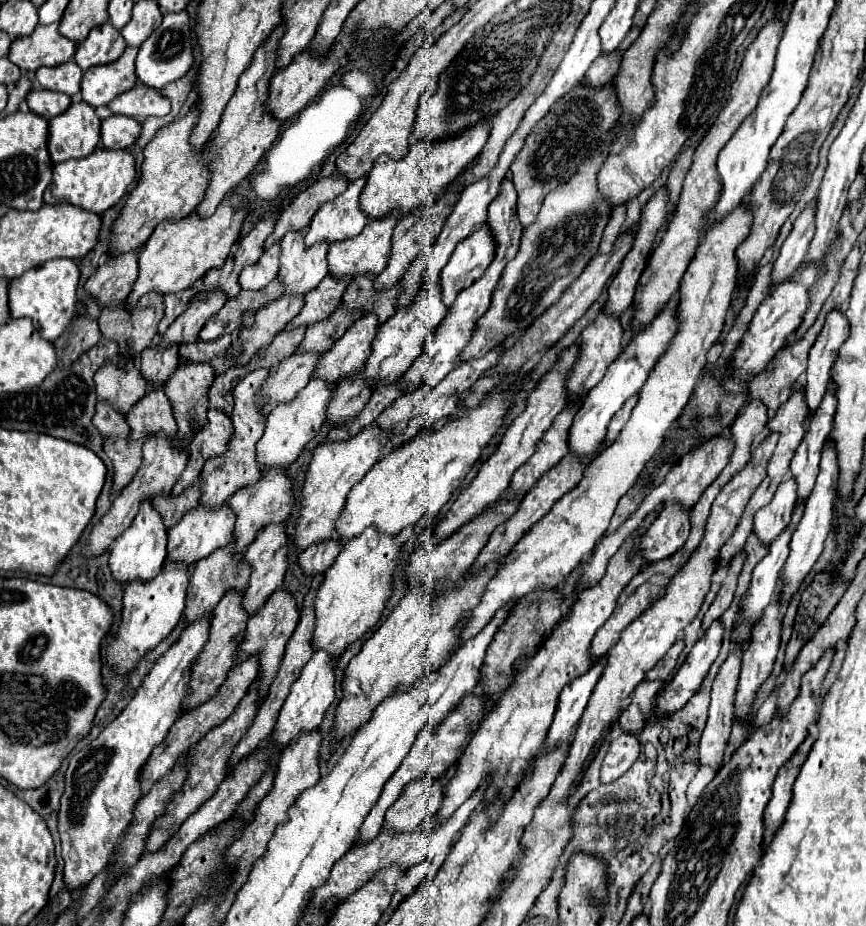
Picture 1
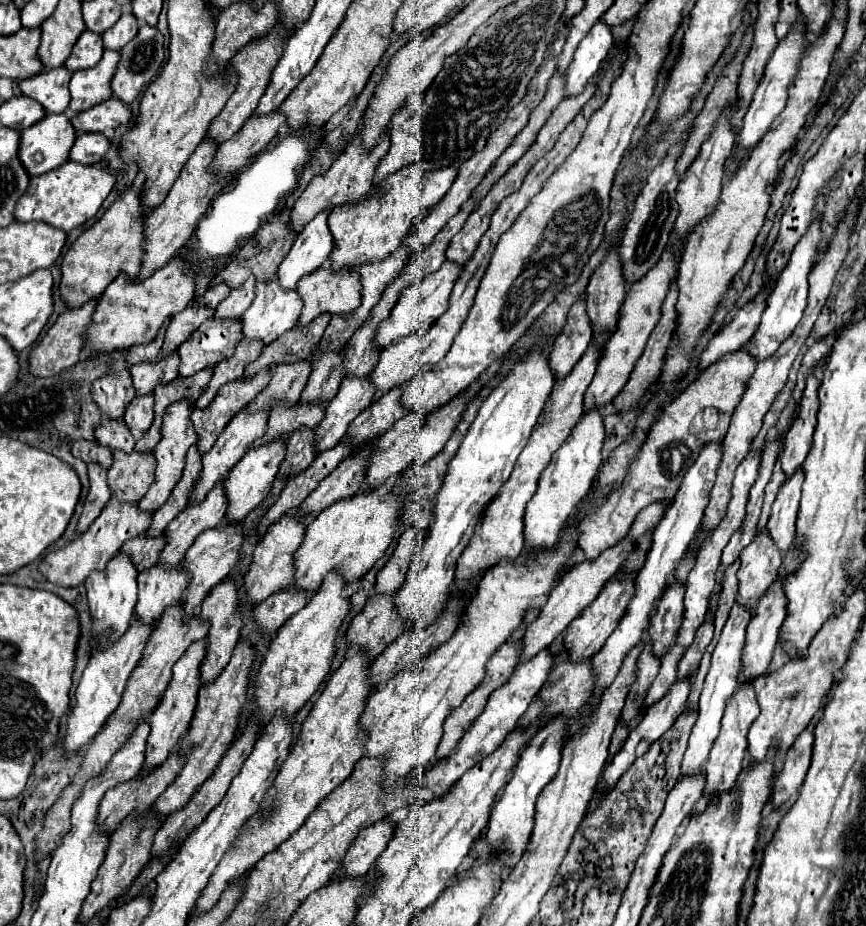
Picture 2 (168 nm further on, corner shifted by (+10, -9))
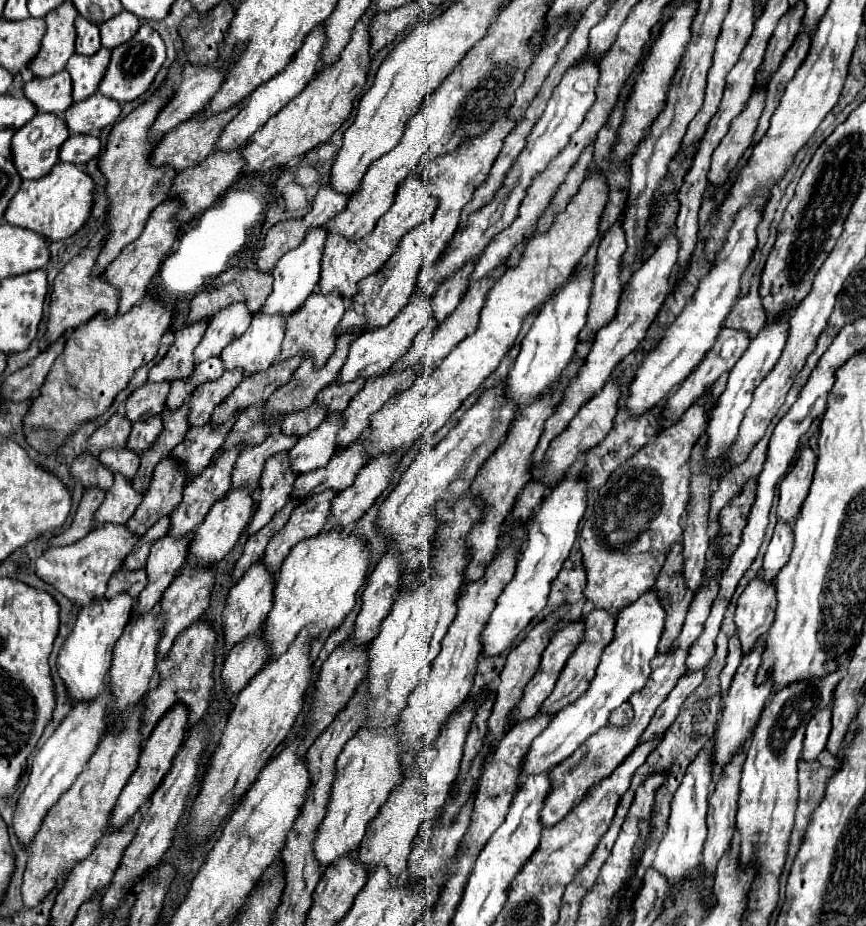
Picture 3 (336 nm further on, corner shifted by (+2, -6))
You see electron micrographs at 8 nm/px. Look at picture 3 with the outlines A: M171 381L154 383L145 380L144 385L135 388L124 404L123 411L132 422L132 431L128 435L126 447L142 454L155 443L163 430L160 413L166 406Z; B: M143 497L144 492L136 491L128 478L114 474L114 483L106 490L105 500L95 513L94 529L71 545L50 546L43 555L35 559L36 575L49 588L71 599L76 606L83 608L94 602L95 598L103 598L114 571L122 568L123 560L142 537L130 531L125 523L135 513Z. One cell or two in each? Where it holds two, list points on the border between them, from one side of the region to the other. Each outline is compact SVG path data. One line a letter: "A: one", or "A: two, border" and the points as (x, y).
A: two, border (159, 414), (153, 414), (132, 422)
B: two, border (124, 524), (107, 521), (94, 526)

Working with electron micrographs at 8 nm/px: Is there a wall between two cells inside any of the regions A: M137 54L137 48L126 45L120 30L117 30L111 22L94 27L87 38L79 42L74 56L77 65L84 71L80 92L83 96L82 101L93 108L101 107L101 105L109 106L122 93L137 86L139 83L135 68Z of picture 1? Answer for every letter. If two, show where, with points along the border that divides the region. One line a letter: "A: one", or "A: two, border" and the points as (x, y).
A: two, border (128, 46), (115, 60), (106, 64), (98, 64), (84, 71)

